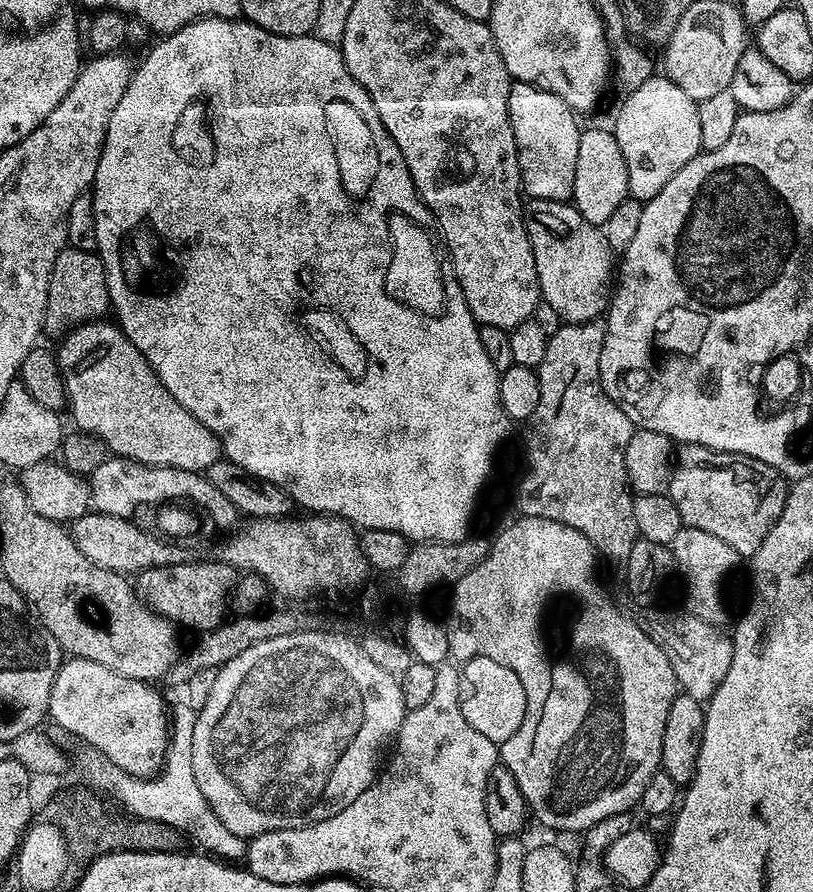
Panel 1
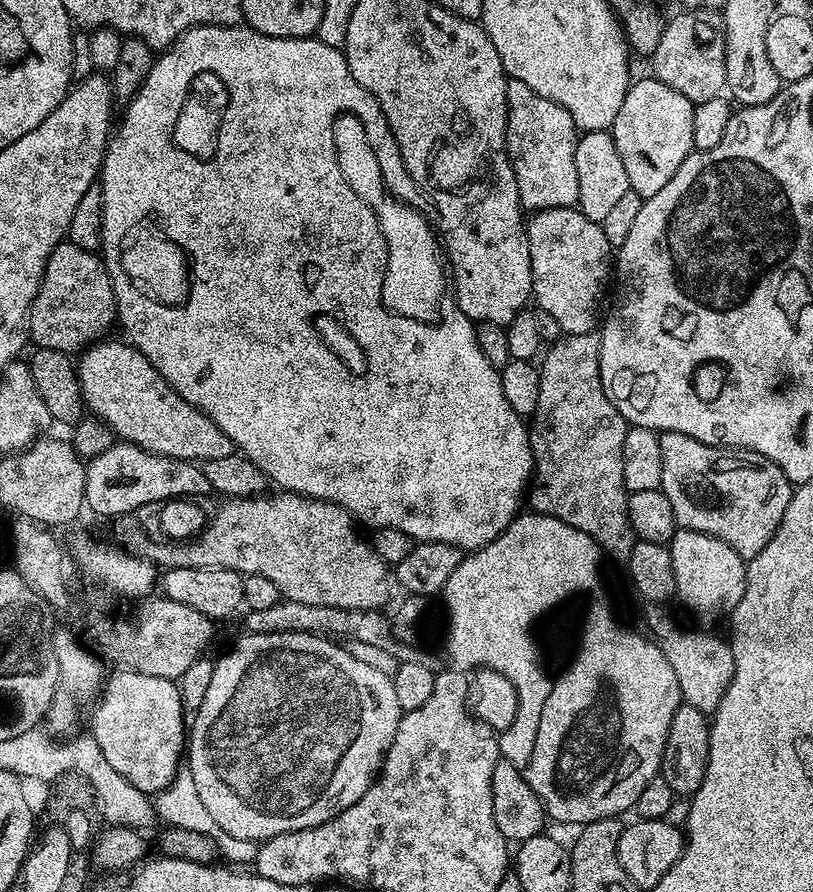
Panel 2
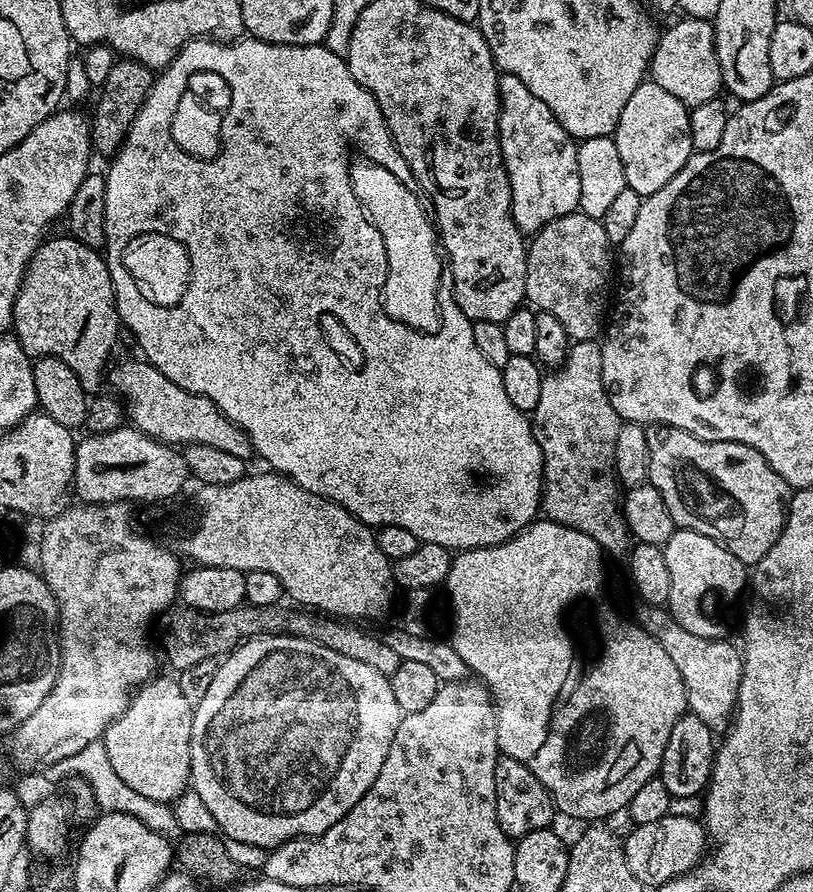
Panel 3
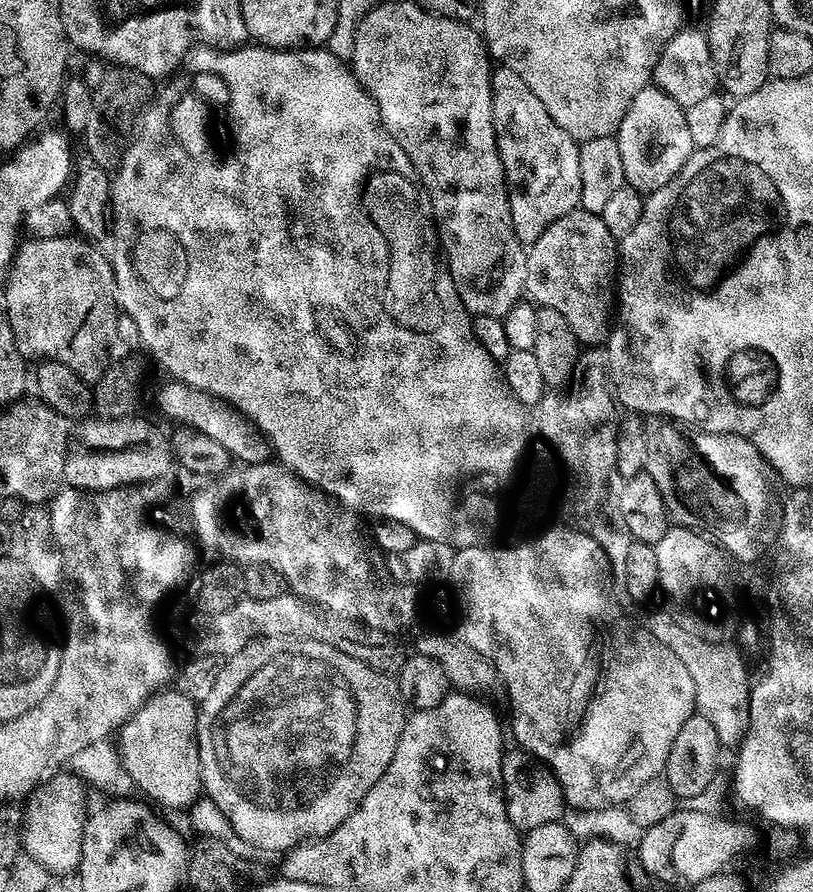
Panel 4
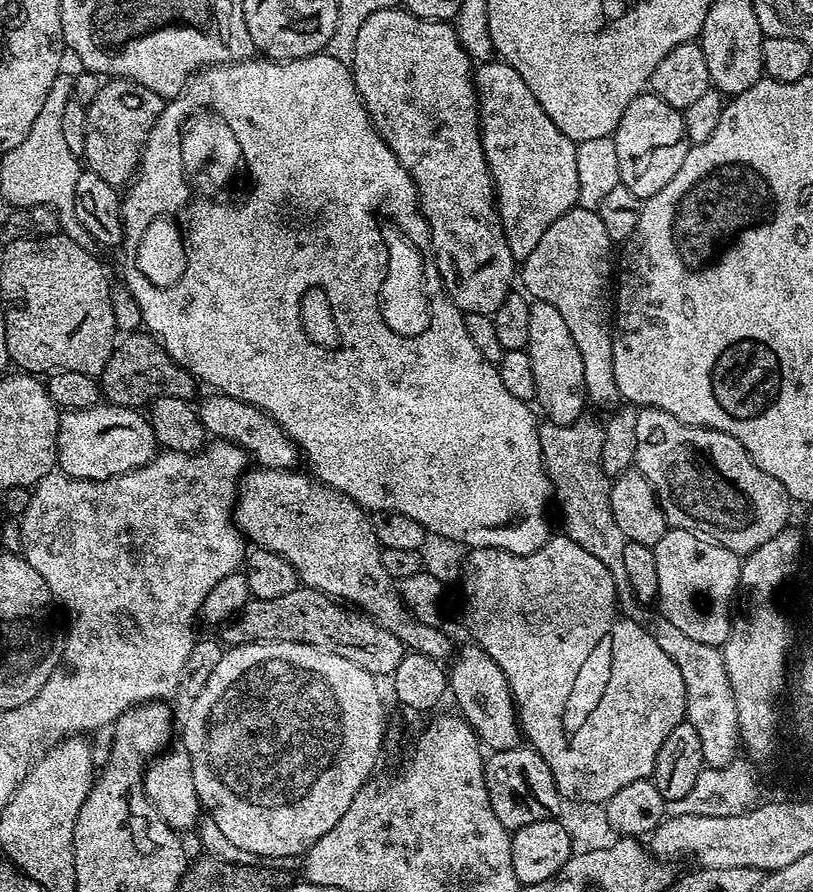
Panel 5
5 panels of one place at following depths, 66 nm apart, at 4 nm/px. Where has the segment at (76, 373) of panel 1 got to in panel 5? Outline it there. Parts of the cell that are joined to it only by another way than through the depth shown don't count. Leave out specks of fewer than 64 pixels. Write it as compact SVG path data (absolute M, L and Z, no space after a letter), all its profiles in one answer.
M208 394L201 404L198 404L200 421L204 424L205 433L217 440L228 440L231 444L237 444L244 449L253 461L257 460L260 468L273 468L274 470L292 470L301 463L302 453L291 438L274 422L274 418L268 413L256 408L253 404L247 404L241 400L235 400L232 396L223 394Z

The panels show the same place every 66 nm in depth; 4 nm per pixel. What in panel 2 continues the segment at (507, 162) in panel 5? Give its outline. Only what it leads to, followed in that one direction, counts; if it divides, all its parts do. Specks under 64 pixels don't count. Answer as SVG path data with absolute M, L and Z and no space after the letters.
M509 79L508 157L512 159L520 203L529 213L578 205L578 170L574 170L577 139L578 129L569 112L542 94L534 94L526 82Z

